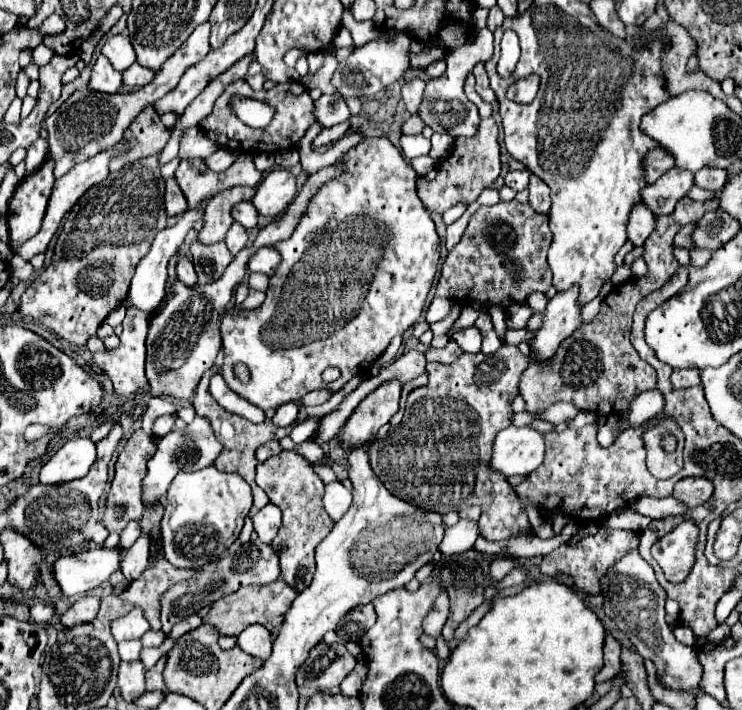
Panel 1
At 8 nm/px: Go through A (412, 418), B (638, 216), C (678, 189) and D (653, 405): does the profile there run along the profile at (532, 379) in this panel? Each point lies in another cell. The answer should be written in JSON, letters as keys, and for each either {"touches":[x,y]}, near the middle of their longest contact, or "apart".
{"A":{"touches":[520,376]},"B":{"touches":[652,231]},"C":{"touches":[674,208]},"D":{"touches":[634,399]}}

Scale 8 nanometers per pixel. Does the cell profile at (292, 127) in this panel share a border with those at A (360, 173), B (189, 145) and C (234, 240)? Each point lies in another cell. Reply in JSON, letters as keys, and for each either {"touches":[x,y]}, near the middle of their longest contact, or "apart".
{"A":"apart","B":{"touches":[209,137]},"C":"apart"}

